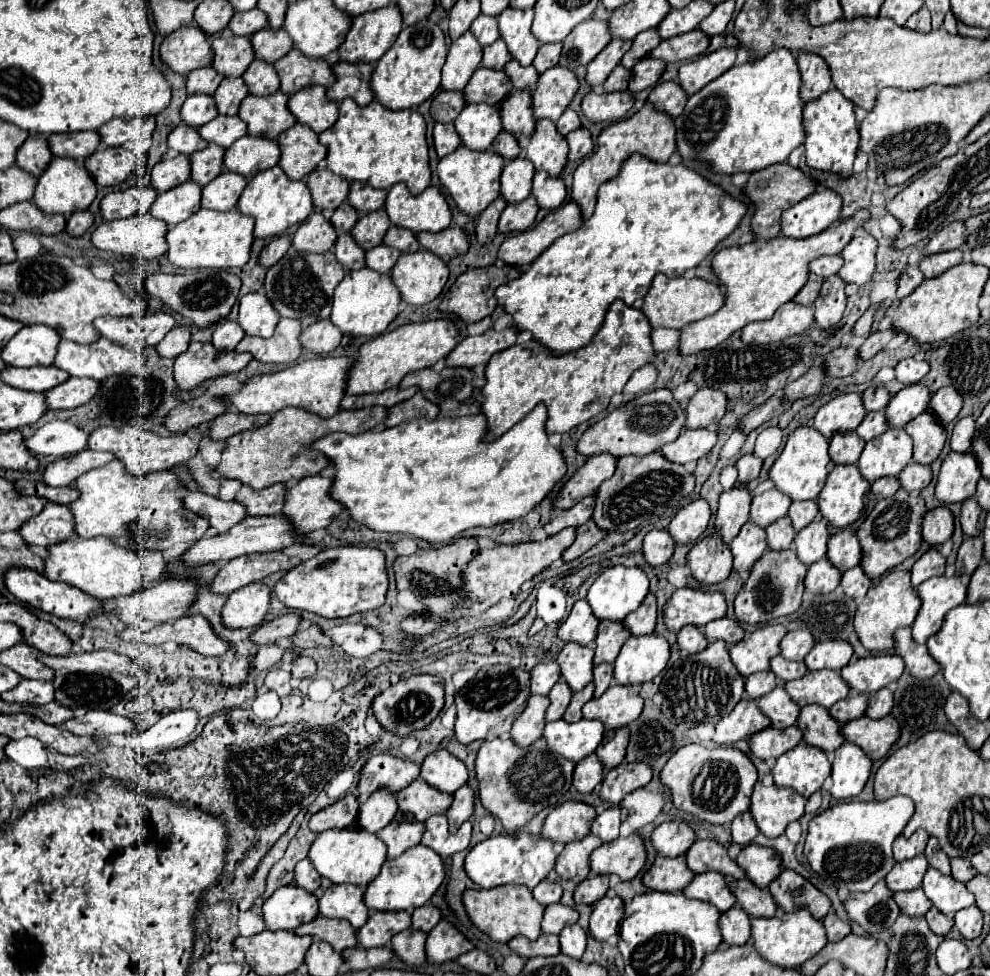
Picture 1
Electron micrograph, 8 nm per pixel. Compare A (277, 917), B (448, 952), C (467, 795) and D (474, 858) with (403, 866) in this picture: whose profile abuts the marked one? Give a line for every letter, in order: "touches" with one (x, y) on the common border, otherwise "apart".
A: apart
B: apart
C: apart
D: apart

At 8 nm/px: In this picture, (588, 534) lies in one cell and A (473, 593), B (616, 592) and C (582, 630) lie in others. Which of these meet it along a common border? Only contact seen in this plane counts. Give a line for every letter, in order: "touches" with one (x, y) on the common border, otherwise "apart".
A: touches (570, 544)
B: apart
C: apart

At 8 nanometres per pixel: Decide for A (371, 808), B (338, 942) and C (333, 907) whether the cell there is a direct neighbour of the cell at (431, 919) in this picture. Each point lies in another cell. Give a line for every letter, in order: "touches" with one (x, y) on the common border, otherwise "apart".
A: apart
B: apart
C: apart

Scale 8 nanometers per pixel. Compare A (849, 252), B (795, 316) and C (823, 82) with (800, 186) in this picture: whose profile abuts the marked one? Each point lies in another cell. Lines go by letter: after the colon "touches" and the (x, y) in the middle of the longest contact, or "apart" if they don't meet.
A: apart
B: apart
C: apart

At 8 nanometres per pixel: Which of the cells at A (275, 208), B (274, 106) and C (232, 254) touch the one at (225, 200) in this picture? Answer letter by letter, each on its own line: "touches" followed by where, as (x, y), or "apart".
A: touches (241, 193)
B: apart
C: touches (218, 210)

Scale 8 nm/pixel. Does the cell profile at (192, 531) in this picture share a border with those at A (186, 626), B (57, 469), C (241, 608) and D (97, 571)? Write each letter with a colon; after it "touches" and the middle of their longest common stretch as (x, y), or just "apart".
A: apart
B: touches (93, 468)
C: apart
D: touches (119, 544)

